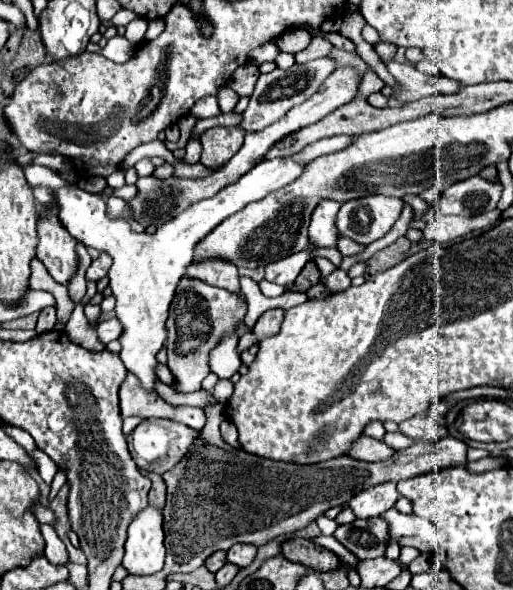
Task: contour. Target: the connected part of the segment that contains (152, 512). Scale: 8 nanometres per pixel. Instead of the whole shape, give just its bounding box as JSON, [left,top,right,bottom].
[123,506,167,574]

